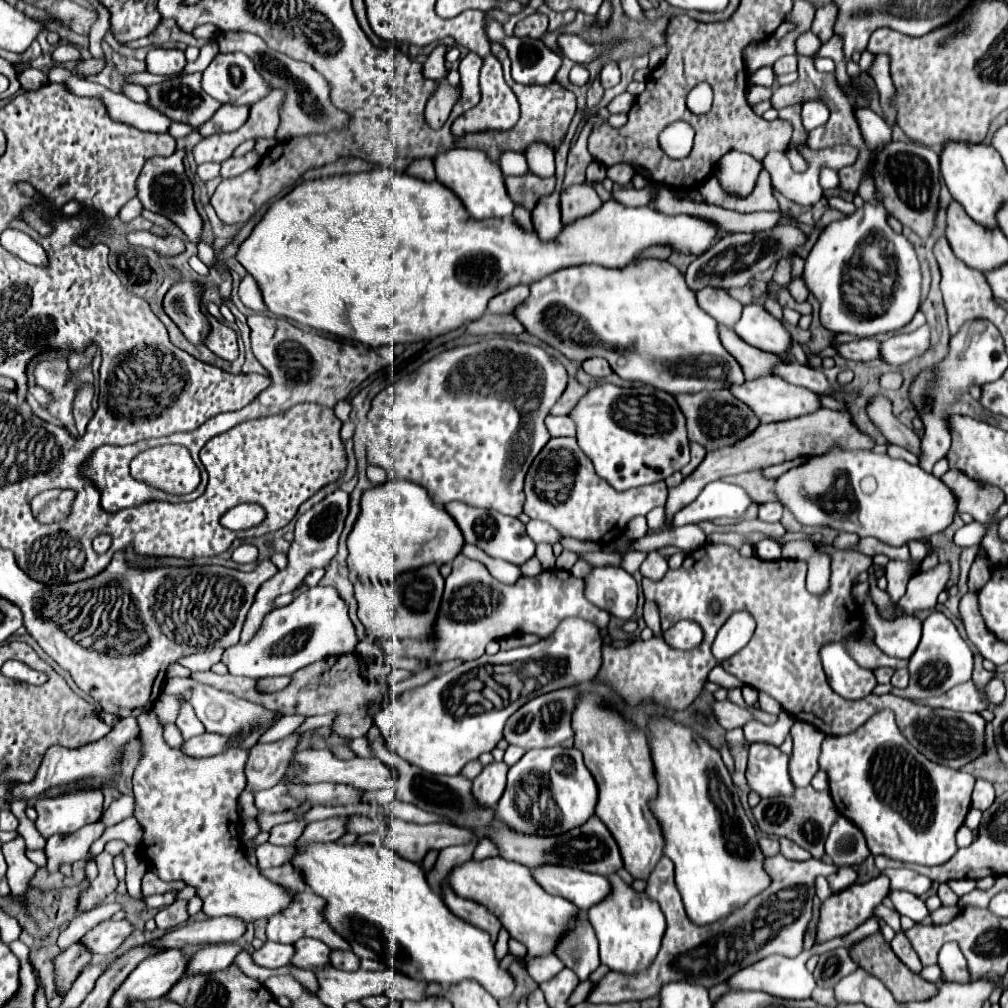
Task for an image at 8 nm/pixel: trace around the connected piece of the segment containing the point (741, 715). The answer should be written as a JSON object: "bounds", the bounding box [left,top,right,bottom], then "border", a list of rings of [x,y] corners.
{"bounds":[714,700,754,730],"border":[[[730,700],[726,702],[716,702],[714,704],[714,718],[718,720],[718,724],[722,724],[726,730],[734,730],[734,728],[742,728],[746,722],[754,720],[752,712],[748,708],[740,708],[736,704],[732,704]]]}

